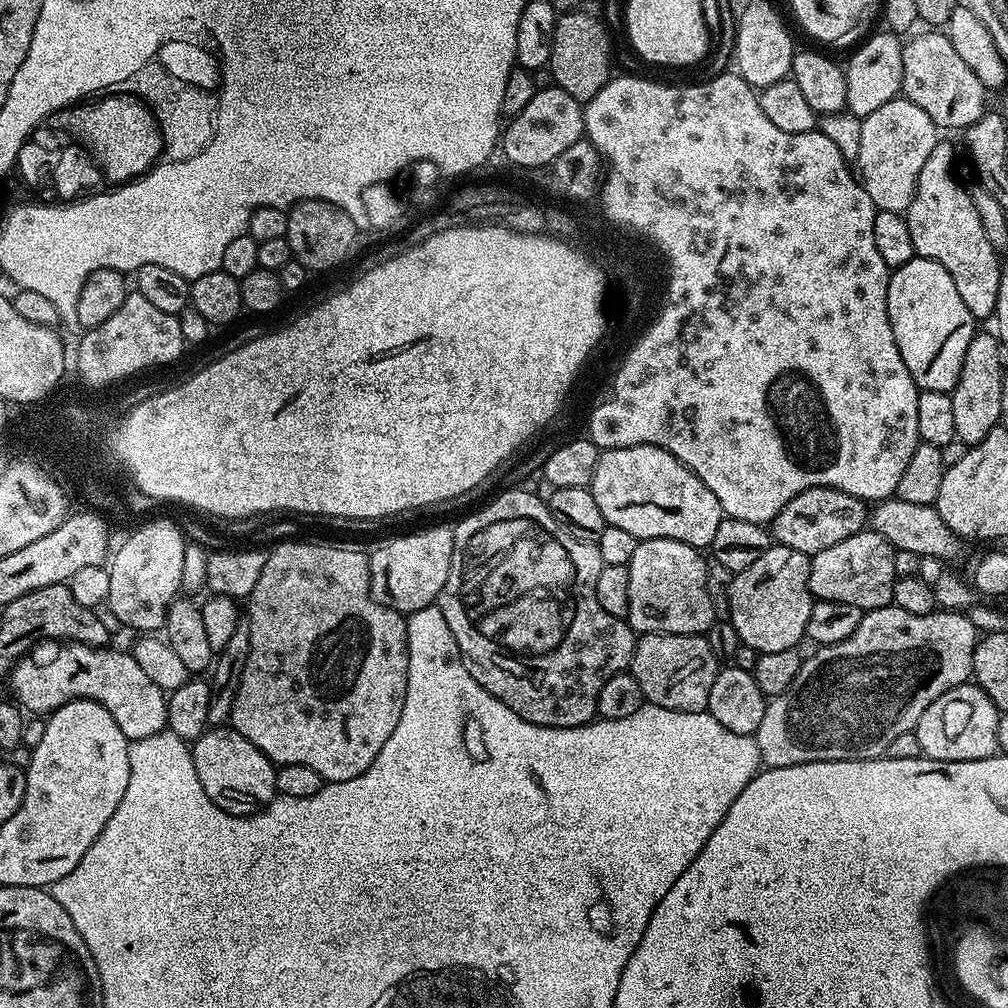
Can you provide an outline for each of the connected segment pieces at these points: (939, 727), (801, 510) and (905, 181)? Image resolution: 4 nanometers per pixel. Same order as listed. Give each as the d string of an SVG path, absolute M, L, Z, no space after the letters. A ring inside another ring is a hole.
M969 682L942 694L938 702L926 706L916 723L916 737L929 760L981 760L997 755L998 722L1001 709L975 682Z
M817 486L810 490L802 490L802 494L790 498L790 502L786 502L786 506L782 506L782 510L778 510L778 514L770 521L773 541L782 546L790 546L790 550L798 550L811 558L828 549L829 546L838 546L838 542L865 531L870 520L869 505L863 499L860 501L858 497L851 496L848 492L851 491L840 486Z
M897 98L874 110L874 114L863 117L860 125L862 142L854 161L860 183L866 194L870 194L877 210L907 213L916 193L918 174L926 158L930 158L930 150L934 150L938 139L935 122L926 110L922 110L922 106L914 106L914 102Z

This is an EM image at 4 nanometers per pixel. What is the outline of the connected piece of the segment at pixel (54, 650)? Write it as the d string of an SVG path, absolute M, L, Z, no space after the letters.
M45 640L27 656L21 656L12 667L11 680L15 703L32 714L51 714L71 700L98 701L110 710L114 722L118 722L130 742L163 732L168 723L166 693L146 678L145 671L128 650L115 652L112 646Z

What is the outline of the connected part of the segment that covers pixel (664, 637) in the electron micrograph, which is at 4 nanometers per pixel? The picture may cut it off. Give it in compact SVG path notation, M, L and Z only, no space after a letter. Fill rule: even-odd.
M645 632L636 641L630 671L642 686L642 694L649 704L657 704L679 712L702 712L708 707L710 686L718 671L716 652L707 635L666 634Z

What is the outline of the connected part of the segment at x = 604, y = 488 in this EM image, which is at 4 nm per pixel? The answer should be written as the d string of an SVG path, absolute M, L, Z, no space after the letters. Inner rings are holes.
M649 444L601 451L590 491L594 494L594 502L598 502L598 510L602 510L605 525L613 524L618 526L618 530L627 530L636 536L637 541L670 538L704 550L711 545L714 534L718 531L718 522L725 517L724 508L718 498L714 498L706 482L702 482L702 478L698 478L682 461L666 450Z

